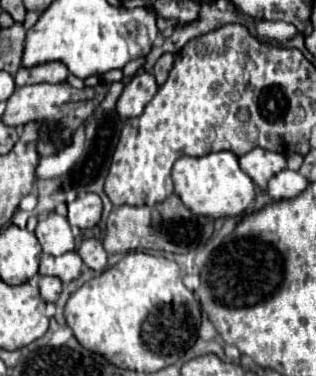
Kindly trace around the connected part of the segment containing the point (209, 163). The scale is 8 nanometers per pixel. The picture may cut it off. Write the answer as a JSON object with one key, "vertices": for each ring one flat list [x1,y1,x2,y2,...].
{"vertices":[[231,151,209,153,203,157,179,157,173,163,173,185,175,193,191,209,191,213,213,219,241,215,255,199,255,185,251,177,241,171,237,155]]}

